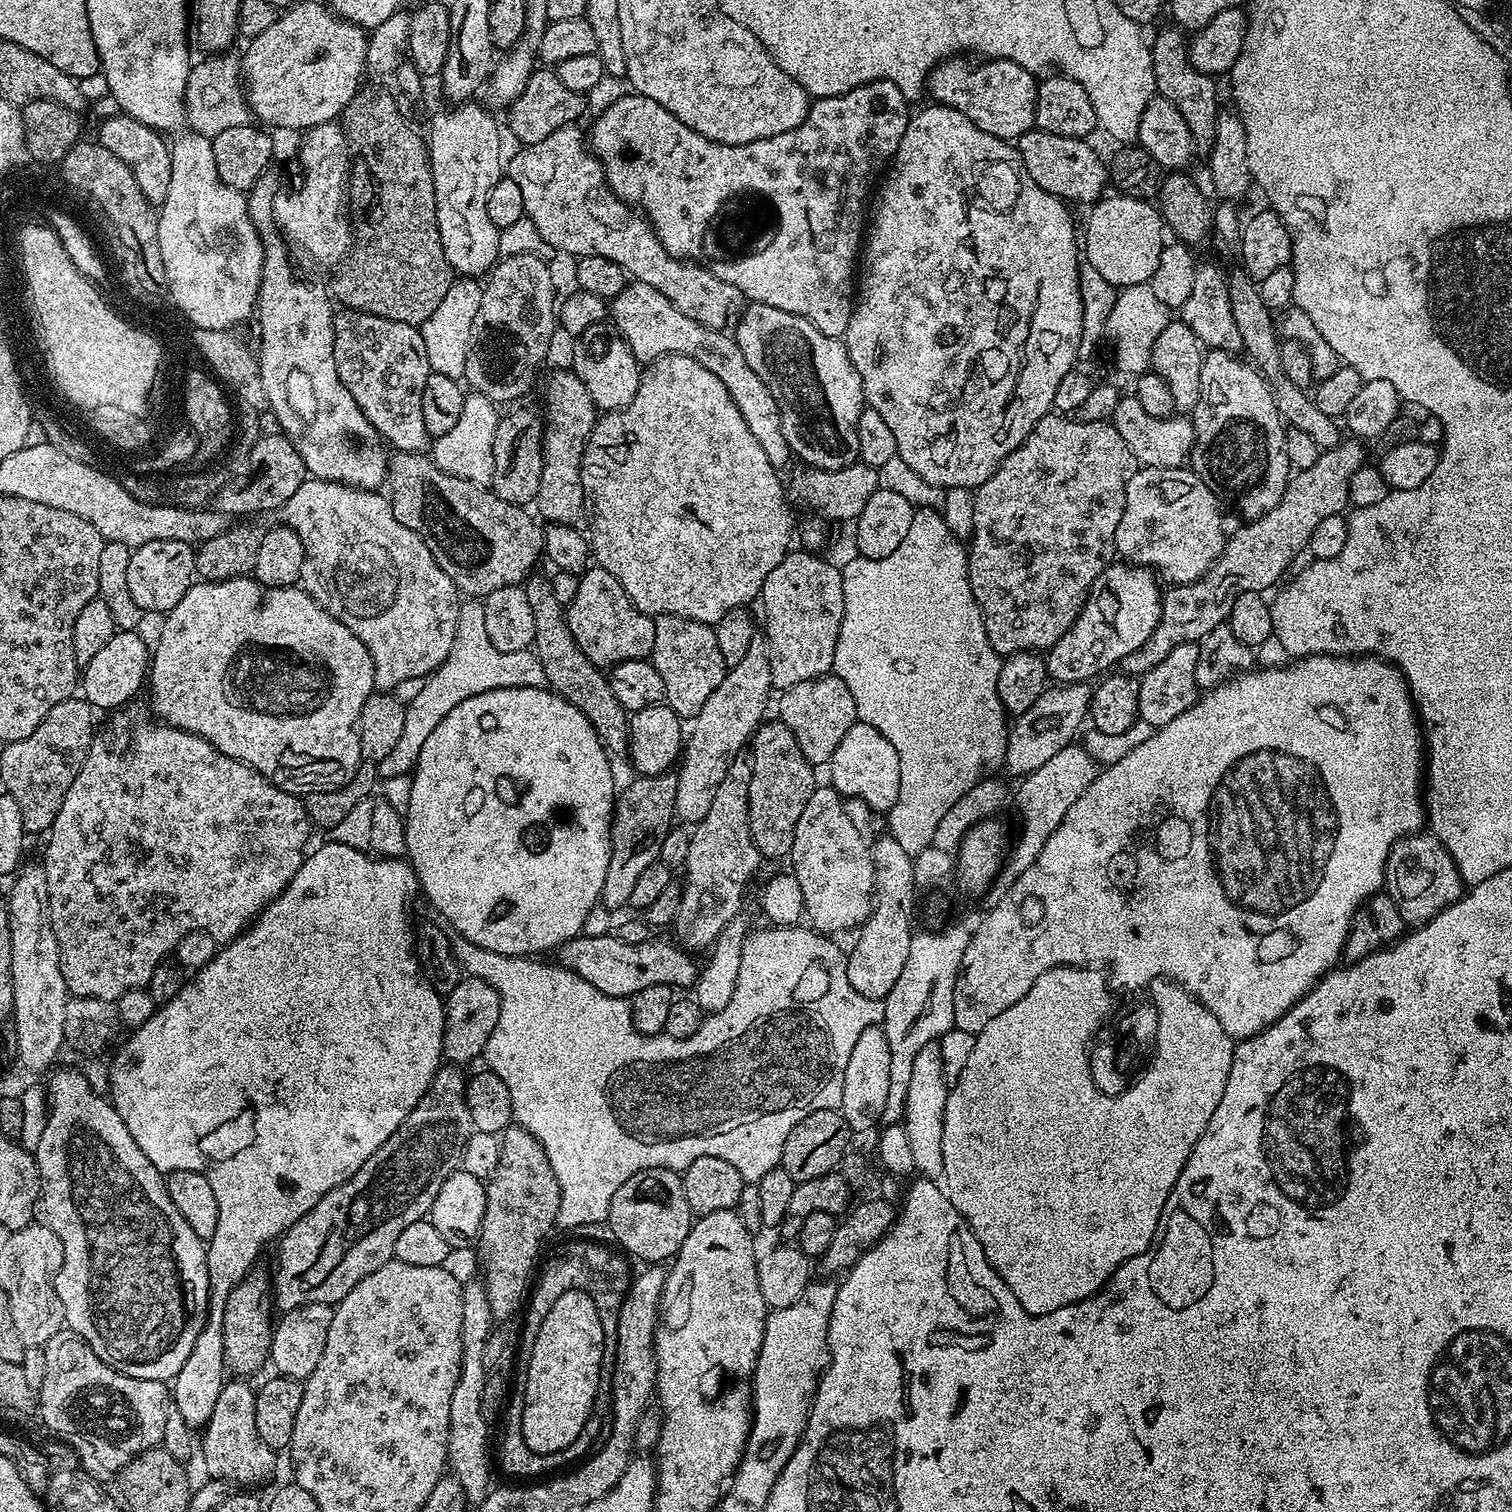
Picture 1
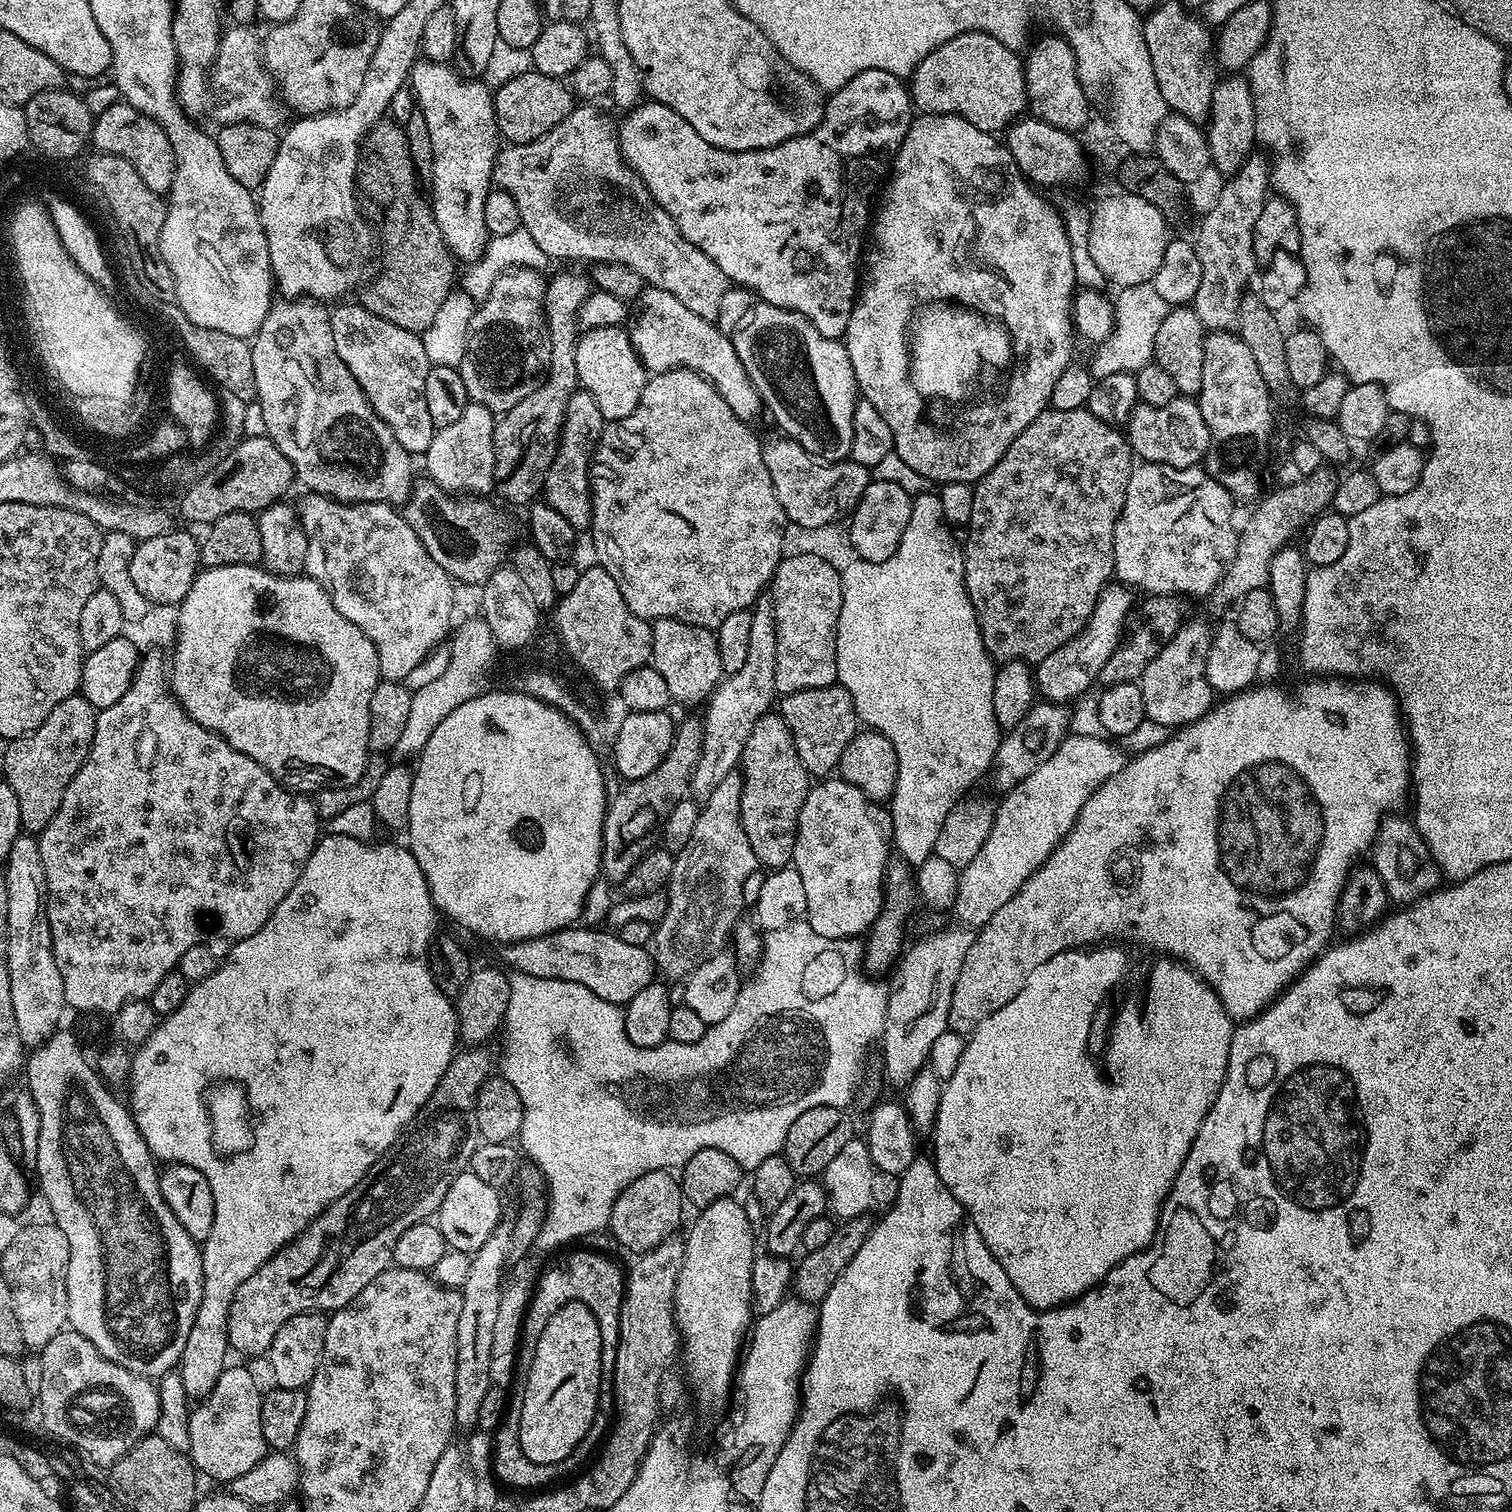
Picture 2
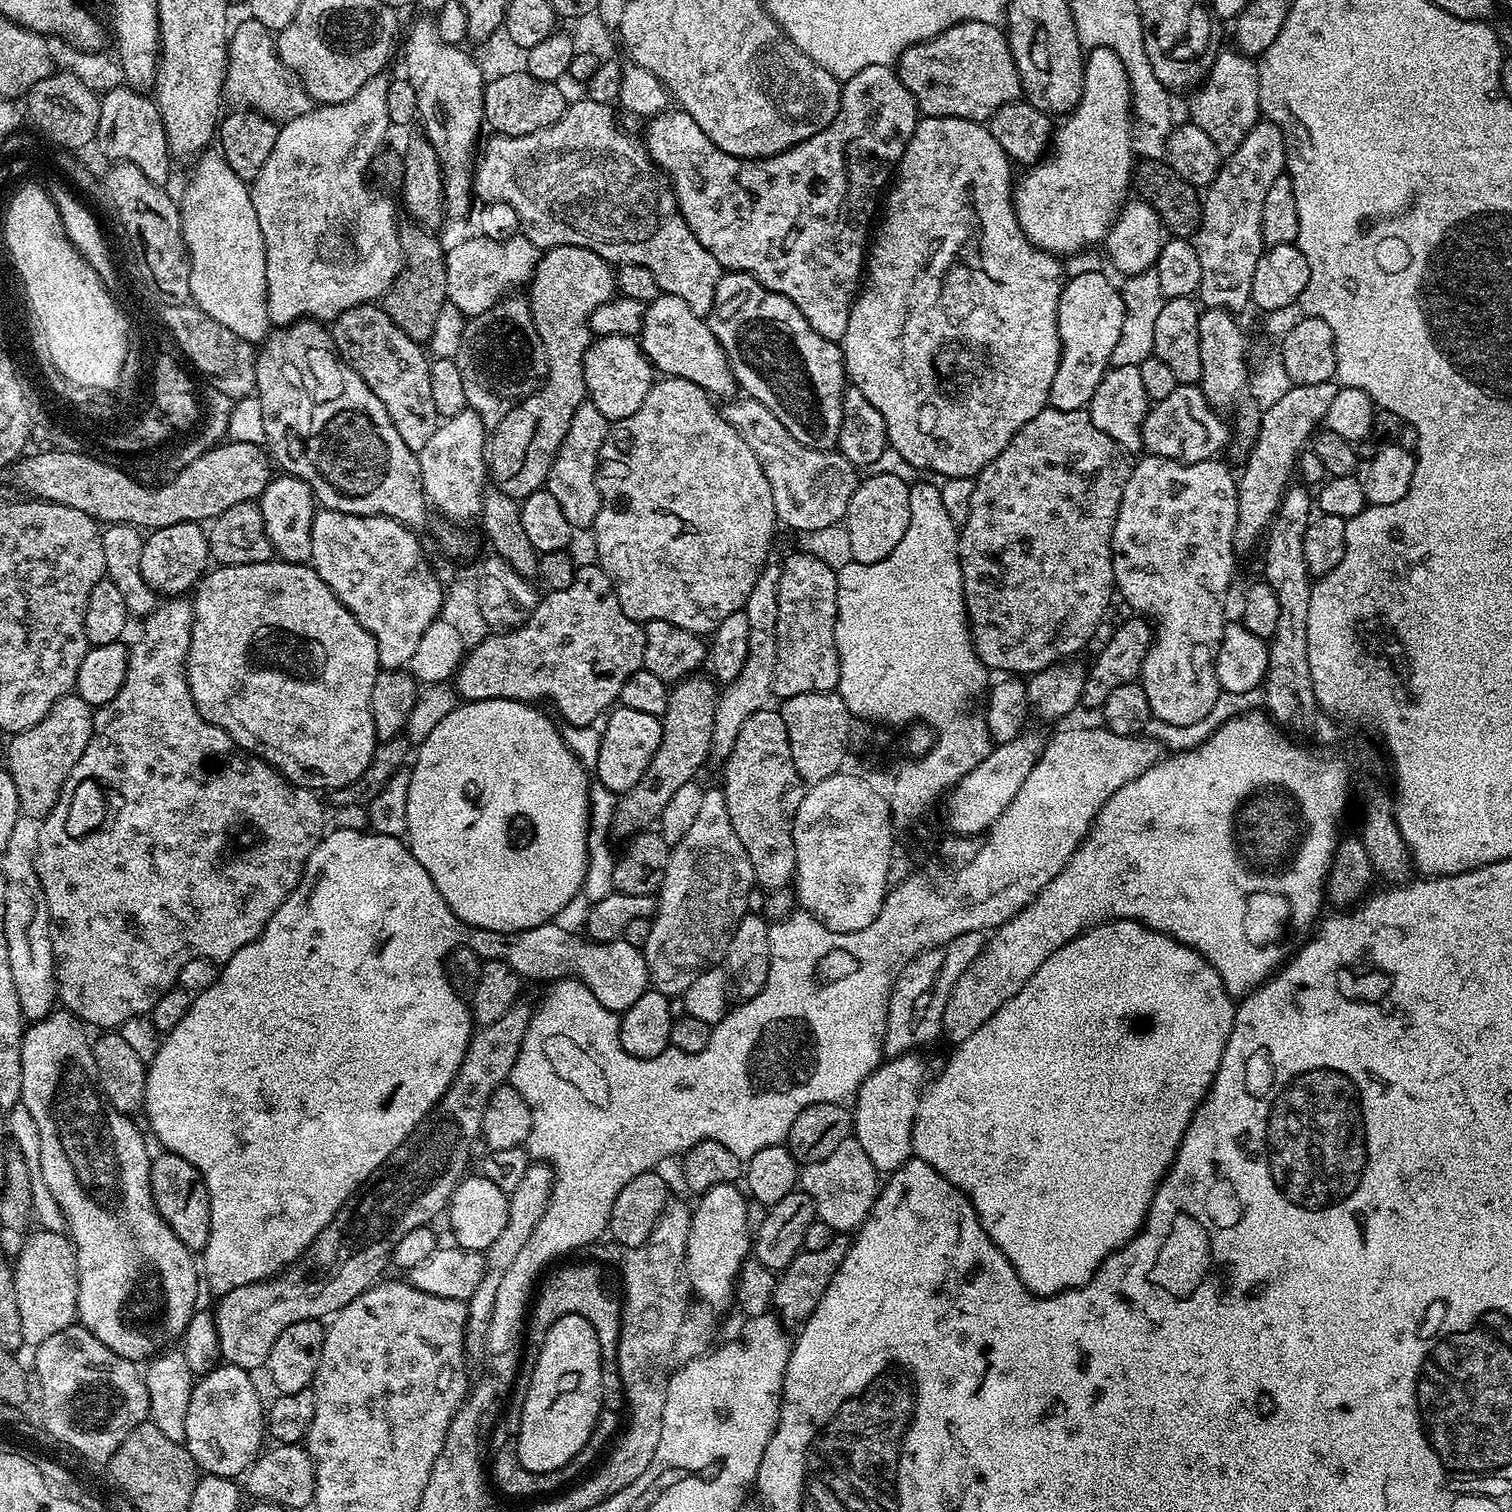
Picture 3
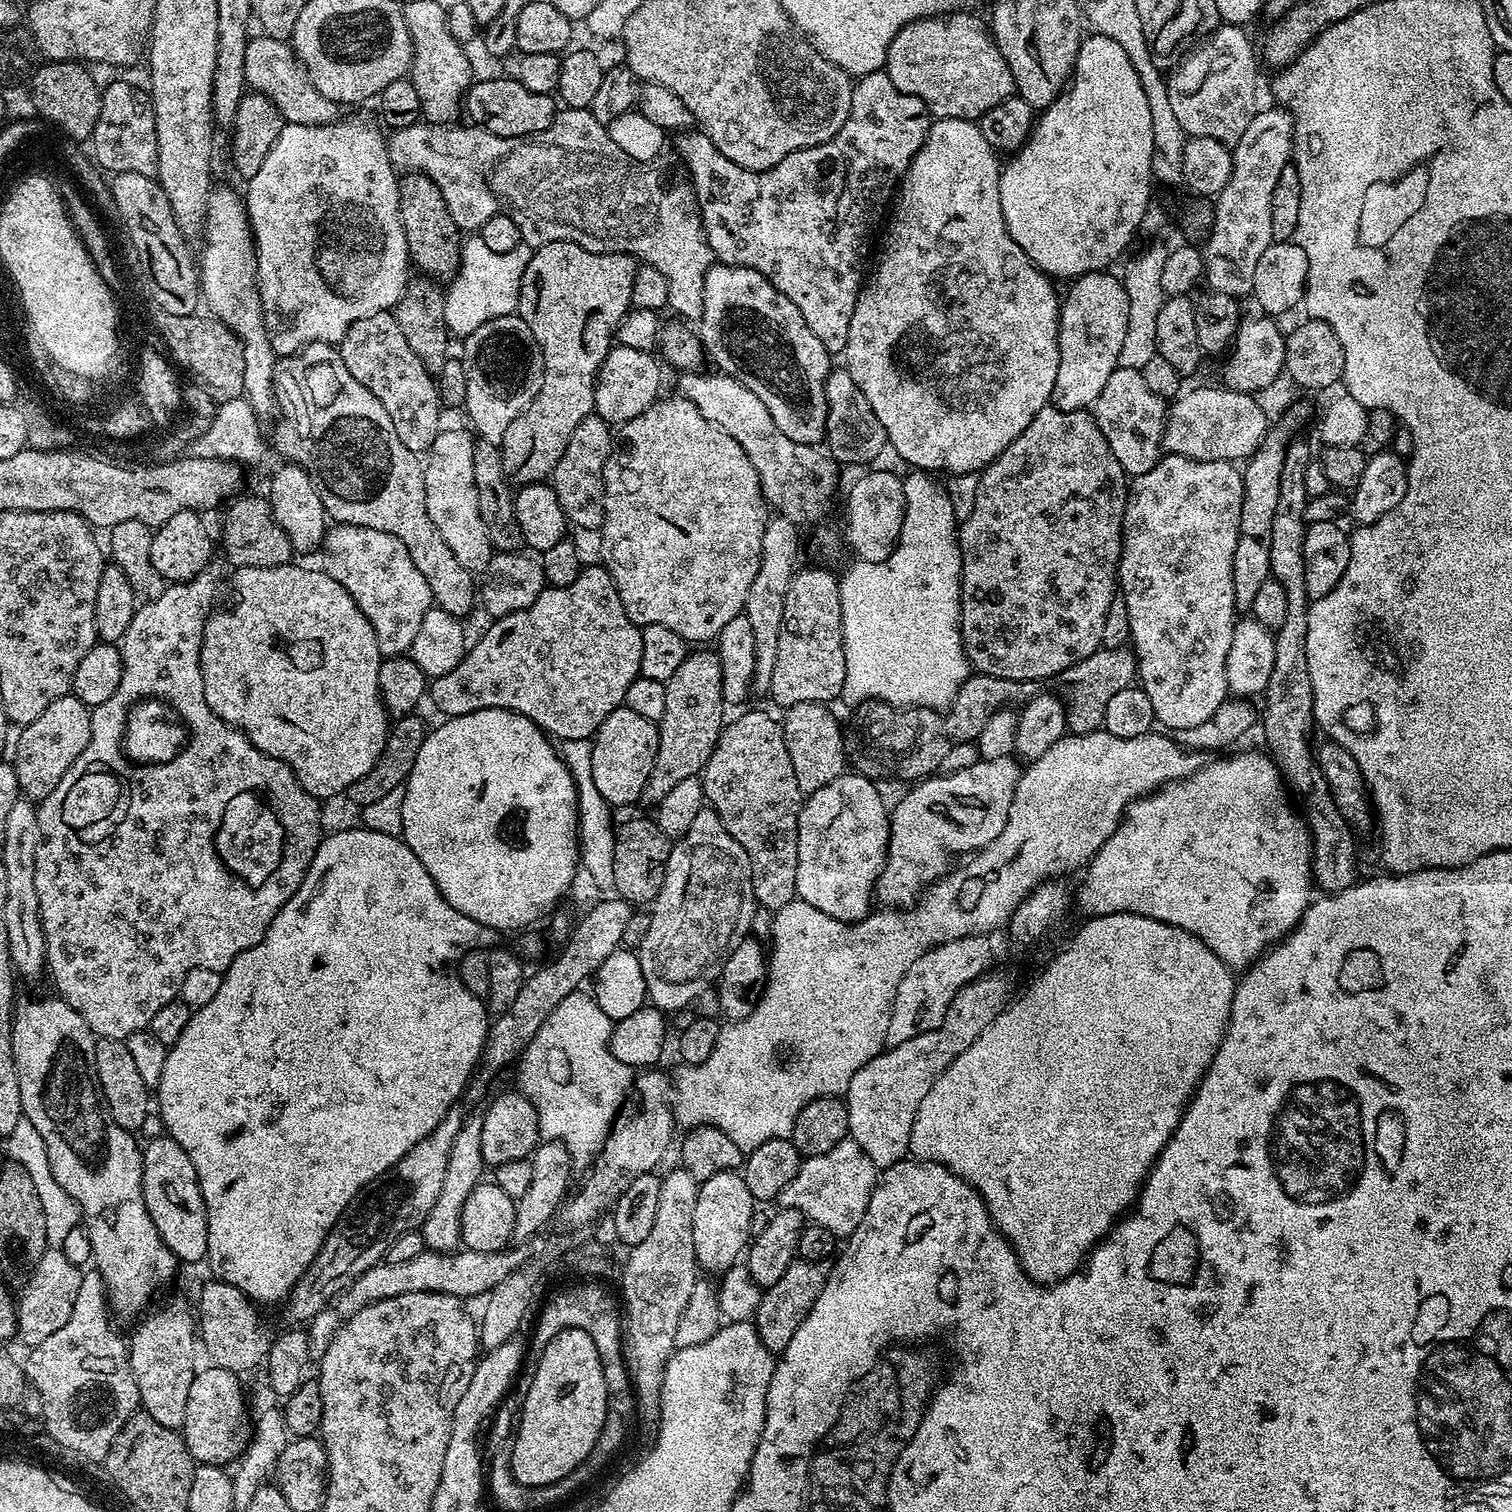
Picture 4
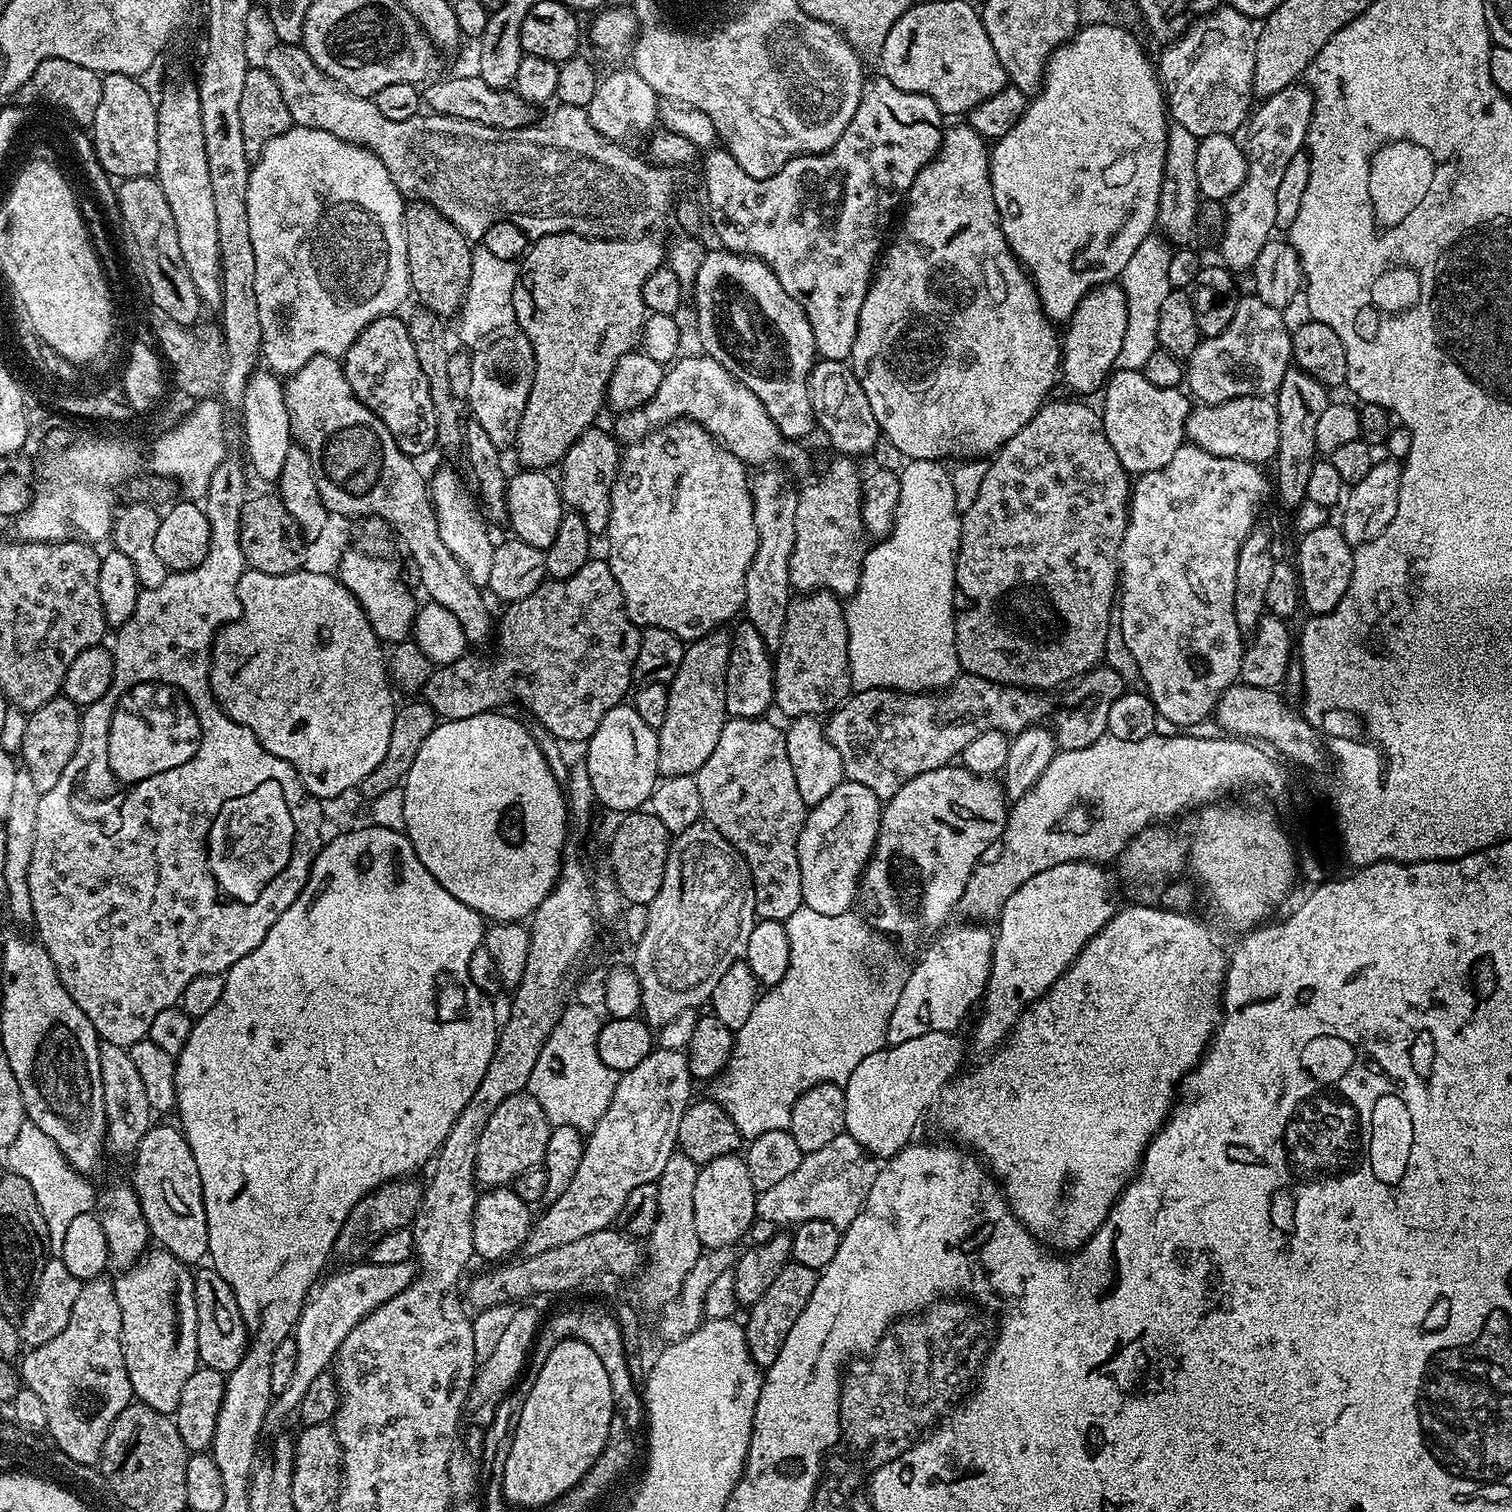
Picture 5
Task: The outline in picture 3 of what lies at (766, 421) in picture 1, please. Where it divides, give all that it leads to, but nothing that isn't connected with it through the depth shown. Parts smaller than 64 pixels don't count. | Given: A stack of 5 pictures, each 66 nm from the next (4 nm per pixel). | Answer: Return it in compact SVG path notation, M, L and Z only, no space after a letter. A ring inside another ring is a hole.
M661 294L651 301L645 310L645 318L638 339L641 350L647 354L648 361L657 373L663 374L665 377L677 376L683 380L694 382L705 392L716 398L719 398L719 396L732 398L737 395L738 385L734 374L730 370L730 362L726 358L718 338L714 338L707 319L694 314L694 310L690 310L690 306L686 306L686 302L682 302L682 298Z

